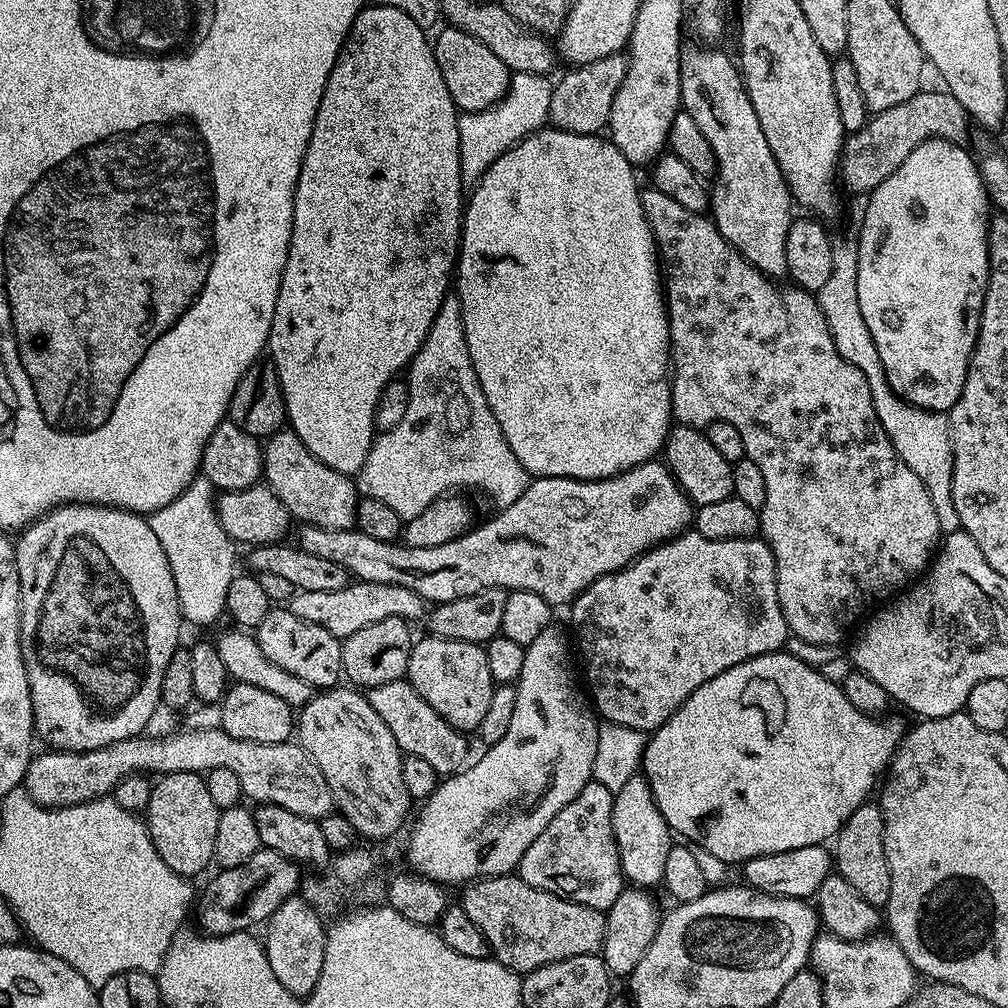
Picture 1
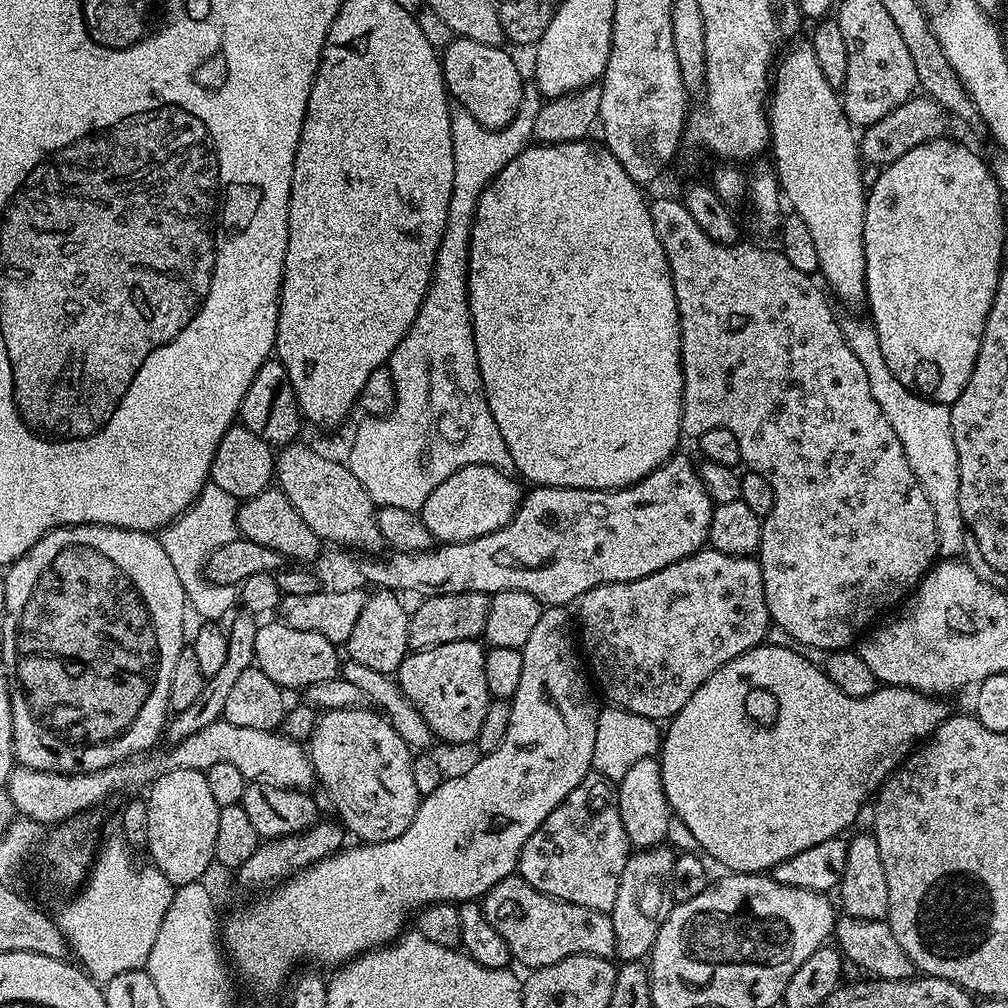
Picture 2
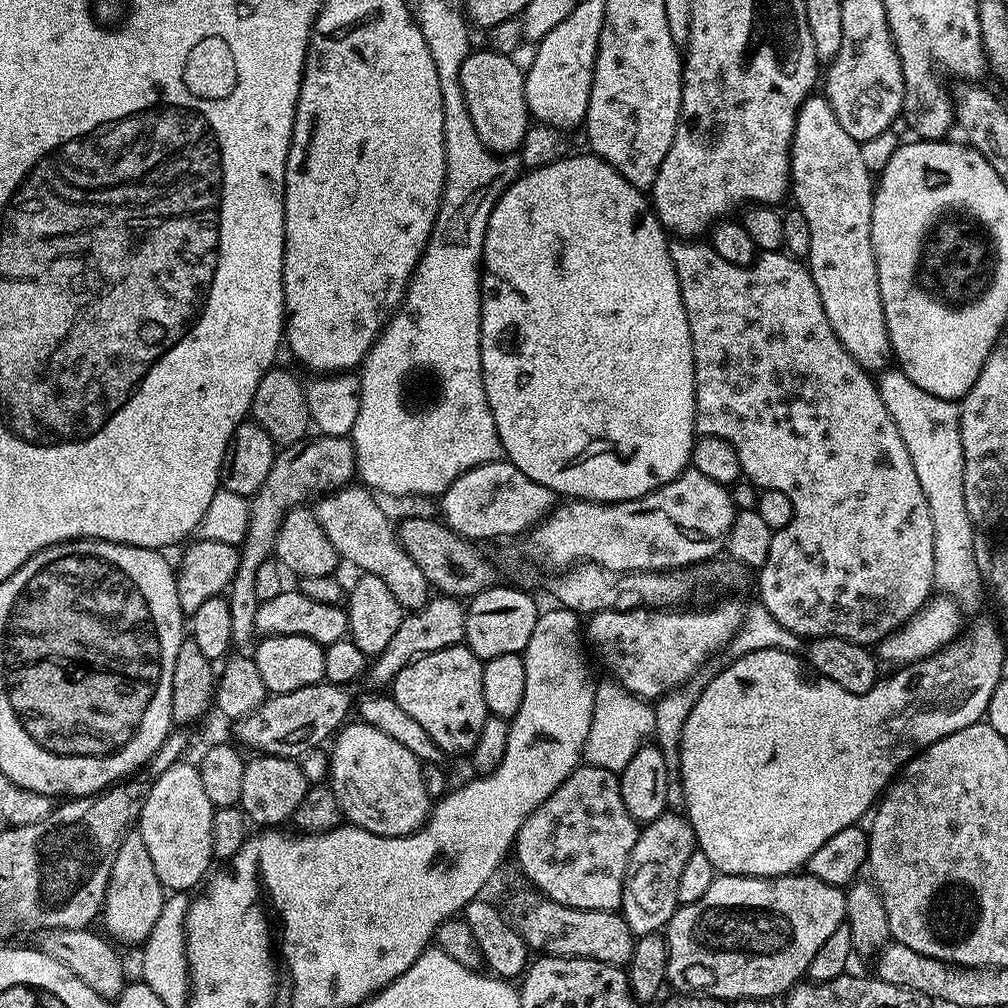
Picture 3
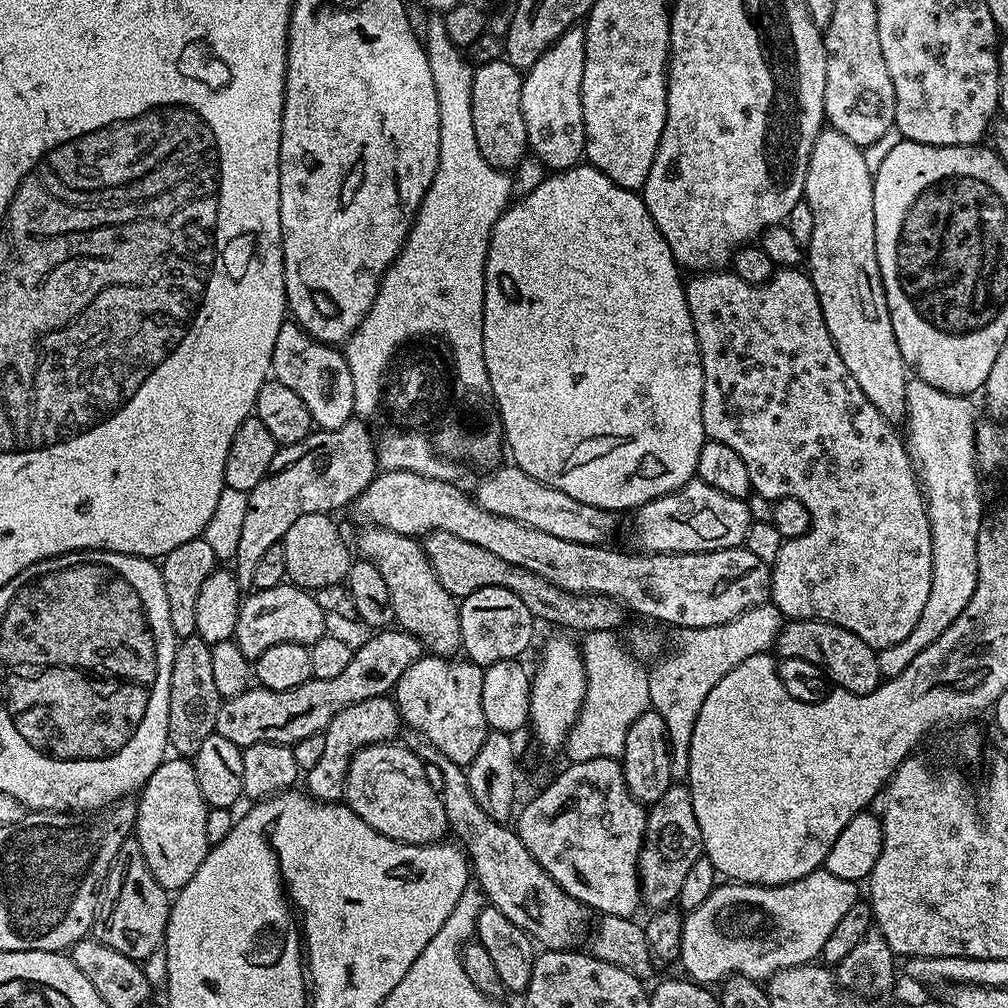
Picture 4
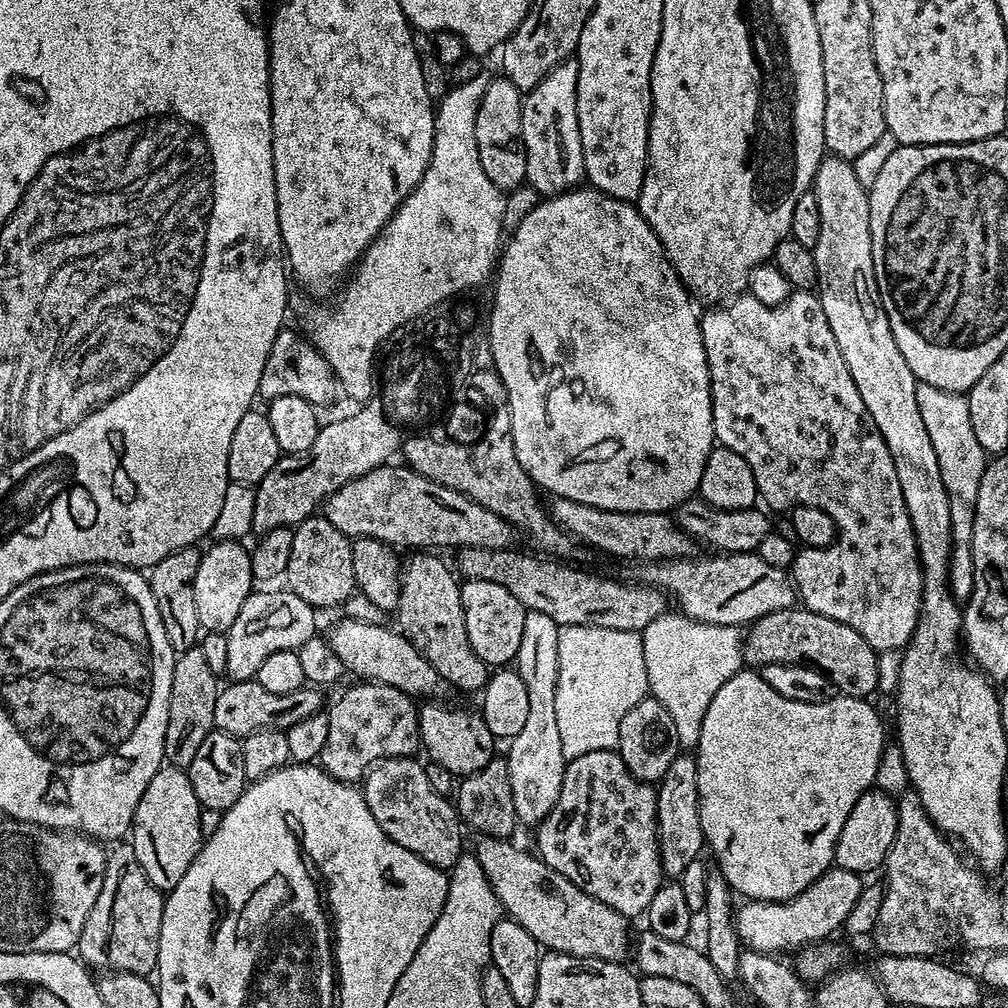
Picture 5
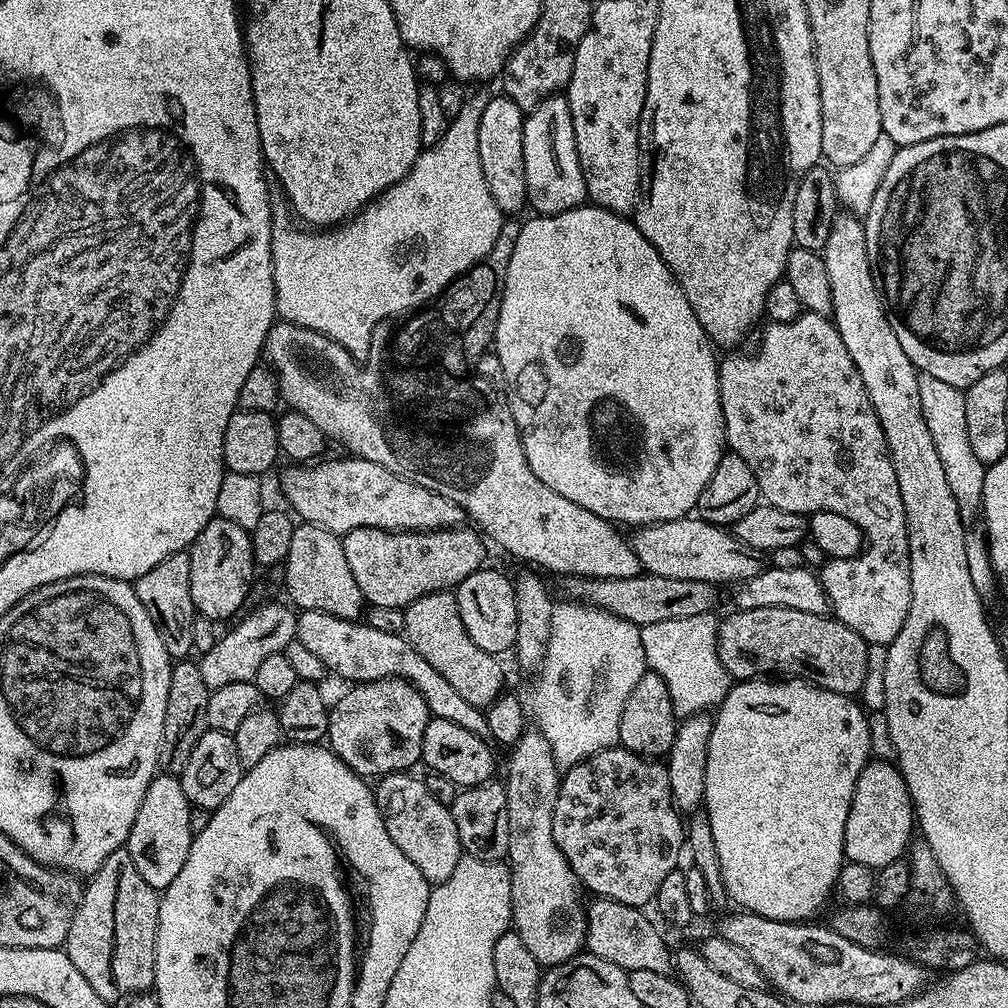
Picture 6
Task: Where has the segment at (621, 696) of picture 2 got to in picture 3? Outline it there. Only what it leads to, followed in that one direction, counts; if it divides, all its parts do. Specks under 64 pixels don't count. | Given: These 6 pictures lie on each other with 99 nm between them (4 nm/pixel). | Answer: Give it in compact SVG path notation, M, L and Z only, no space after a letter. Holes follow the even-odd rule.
M720 600L713 608L680 611L684 610L631 608L628 612L593 612L589 619L592 621L586 624L586 640L596 647L611 679L641 700L655 702L693 679L715 652L727 649L742 626L746 608L736 600Z

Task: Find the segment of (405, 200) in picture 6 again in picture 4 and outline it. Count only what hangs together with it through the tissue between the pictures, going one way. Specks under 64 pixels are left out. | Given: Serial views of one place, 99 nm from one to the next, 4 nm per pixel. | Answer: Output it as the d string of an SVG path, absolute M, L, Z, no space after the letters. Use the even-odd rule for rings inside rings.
M432 18L424 40L424 53L430 62L430 74L434 78L434 90L438 94L438 118L440 119L440 145L438 146L438 170L422 198L412 229L404 239L404 245L396 262L388 267L380 278L380 289L371 310L360 328L343 345L342 353L349 364L354 384L353 410L371 412L382 390L382 376L393 363L393 356L404 347L400 340L412 332L443 332L447 341L456 347L460 365L460 377L466 385L480 387L484 370L480 359L484 357L482 322L484 321L484 267L488 257L488 243L492 227L504 213L512 194L512 177L507 171L490 166L478 150L478 138L474 138L474 114L472 113L473 65L467 55L457 48L450 38L443 19Z

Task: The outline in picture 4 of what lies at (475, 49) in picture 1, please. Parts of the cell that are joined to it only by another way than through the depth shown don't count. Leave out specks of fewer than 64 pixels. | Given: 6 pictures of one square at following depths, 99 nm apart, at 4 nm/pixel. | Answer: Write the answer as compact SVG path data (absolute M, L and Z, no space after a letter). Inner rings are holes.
M501 58L479 65L472 73L472 113L474 114L474 138L478 138L478 150L490 166L501 170L514 170L529 151L526 122L522 118L521 69Z

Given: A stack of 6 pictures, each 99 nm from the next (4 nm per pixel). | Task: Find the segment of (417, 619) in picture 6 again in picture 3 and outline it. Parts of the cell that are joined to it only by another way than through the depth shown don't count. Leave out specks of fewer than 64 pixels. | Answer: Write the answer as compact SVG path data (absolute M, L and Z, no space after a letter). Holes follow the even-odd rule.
M340 487L316 500L318 502L314 504L314 511L322 530L326 530L326 538L330 538L341 561L349 560L354 567L360 568L356 570L361 573L382 578L382 582L386 582L389 597L408 608L404 610L423 608L430 599L426 574L422 574L422 570L418 570L418 565L414 563L414 558L402 550L394 524L388 521L387 514L380 509L381 501L369 489L354 487Z

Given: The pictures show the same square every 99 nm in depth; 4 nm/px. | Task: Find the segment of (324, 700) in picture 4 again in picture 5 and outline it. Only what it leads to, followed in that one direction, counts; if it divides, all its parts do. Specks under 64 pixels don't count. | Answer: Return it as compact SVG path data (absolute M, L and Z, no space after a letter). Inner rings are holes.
M237 680L228 682L217 691L214 702L215 731L225 732L237 738L249 736L263 728L287 730L303 719L319 713L325 707L320 697L321 689L316 686L305 686L294 694L270 694L257 680Z

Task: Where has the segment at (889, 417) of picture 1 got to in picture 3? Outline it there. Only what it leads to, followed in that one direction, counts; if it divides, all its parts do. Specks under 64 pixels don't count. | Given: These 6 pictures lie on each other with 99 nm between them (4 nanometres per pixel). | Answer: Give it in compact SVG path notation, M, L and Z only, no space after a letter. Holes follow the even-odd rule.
M884 370L879 373L878 387L880 389L880 397L886 406L886 410L890 414L890 418L894 422L894 426L898 426L898 434L902 434L902 442L906 442L906 450L910 450L910 462L914 462L914 474L918 474L918 483L922 486L922 494L926 494L926 506L930 506L930 522L934 522L934 578L936 579L935 587L940 588L945 597L949 600L956 601L961 609L976 608L980 604L980 599L984 596L984 584L986 588L986 576L980 573L980 564L976 561L976 535L977 529L974 527L970 514L966 514L966 494L962 486L962 474L964 473L964 455L962 454L962 434L960 433L960 406L955 400L943 400L934 394L926 394L926 390L922 390L922 386L914 386L914 382L910 382L910 378L906 378L906 374L899 370Z

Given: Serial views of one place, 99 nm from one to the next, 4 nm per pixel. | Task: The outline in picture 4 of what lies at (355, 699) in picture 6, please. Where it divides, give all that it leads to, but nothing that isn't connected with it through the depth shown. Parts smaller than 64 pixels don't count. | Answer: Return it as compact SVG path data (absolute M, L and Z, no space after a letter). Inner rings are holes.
M388 696L378 698L366 698L362 702L354 702L346 706L324 729L323 736L326 747L323 748L322 758L302 776L302 784L307 795L314 800L321 800L323 804L335 804L344 800L344 783L348 773L348 761L351 760L359 748L367 744L383 744L397 739L396 736L402 729L400 712L396 709L395 699ZM308 787L308 788L307 788Z

